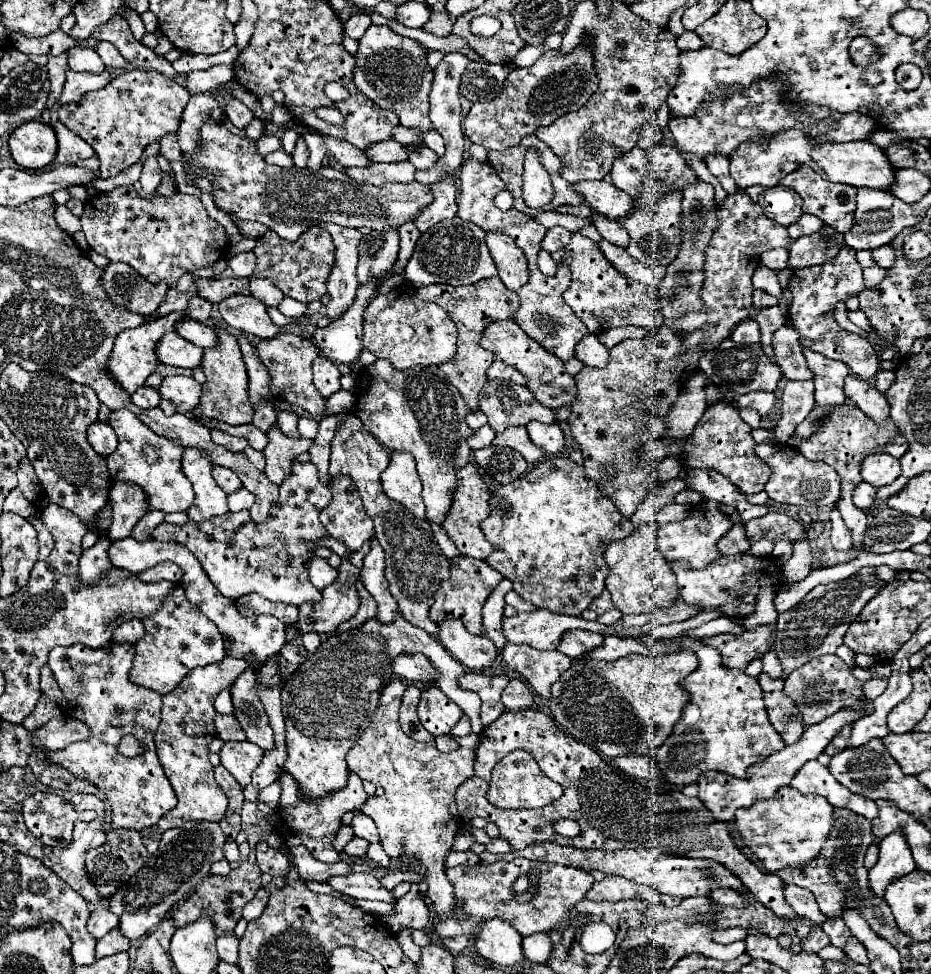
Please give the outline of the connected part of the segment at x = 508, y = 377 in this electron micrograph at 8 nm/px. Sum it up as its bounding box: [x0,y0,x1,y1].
[486,360,526,384]

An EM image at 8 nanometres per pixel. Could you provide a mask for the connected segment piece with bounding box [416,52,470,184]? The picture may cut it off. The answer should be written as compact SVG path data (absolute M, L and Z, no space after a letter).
M454 52L454 54L446 54L442 58L442 62L438 64L438 68L434 70L434 84L430 90L430 120L446 142L446 154L442 158L438 158L434 168L430 168L426 172L416 172L416 180L422 184L432 184L432 182L440 180L444 176L444 172L456 172L460 162L464 160L466 142L464 142L464 132L462 132L462 108L460 108L458 84L460 84L460 76L462 76L464 68L468 66L468 62L470 60L466 60L466 56Z

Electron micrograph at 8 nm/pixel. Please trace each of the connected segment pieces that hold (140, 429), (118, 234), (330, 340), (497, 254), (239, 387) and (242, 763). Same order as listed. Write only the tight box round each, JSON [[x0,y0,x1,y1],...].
[[108,408,194,512],[80,186,230,288],[314,280,376,364],[486,232,528,290],[192,324,254,424],[218,740,264,788]]

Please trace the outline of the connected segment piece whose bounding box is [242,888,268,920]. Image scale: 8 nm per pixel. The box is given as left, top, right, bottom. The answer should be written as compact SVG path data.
M260 888L258 892L256 892L256 896L244 906L244 918L246 920L254 920L254 918L258 918L260 914L262 914L262 910L266 908L266 902L268 902L268 892L264 890L264 888Z

